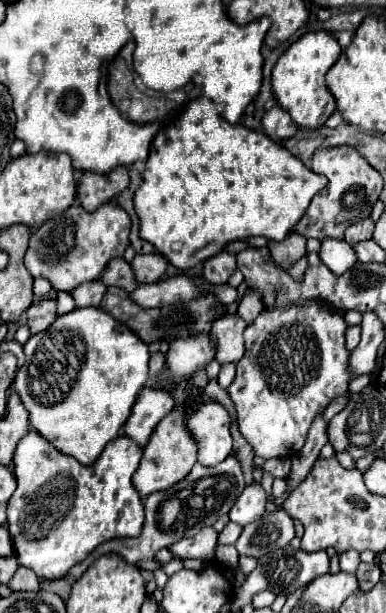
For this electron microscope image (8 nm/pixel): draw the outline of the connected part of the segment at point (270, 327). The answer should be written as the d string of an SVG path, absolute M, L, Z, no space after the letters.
M293 302L283 308L263 310L255 322L245 328L245 354L237 362L237 376L227 394L235 402L239 416L239 430L263 458L291 458L295 456L311 428L311 422L337 398L349 394L353 374L349 370L351 352L345 348L347 322L341 312L321 306L319 302Z

